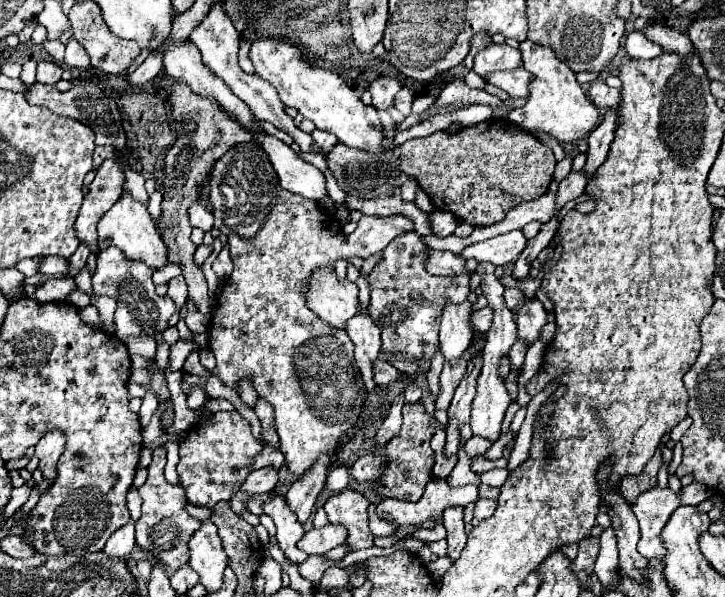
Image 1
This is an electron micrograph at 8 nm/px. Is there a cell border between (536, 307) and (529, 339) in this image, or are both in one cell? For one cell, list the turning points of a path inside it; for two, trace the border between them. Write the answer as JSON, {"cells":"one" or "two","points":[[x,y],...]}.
{"cells":"one","points":[[533,328]]}

